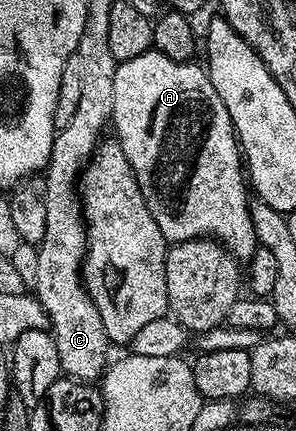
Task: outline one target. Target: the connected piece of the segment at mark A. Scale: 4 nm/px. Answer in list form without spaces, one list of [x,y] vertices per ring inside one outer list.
[[[154,48],[141,56],[133,56],[133,60],[118,63],[113,80],[113,130],[119,133],[117,141],[141,188],[141,196],[168,243],[191,242],[195,238],[218,240],[228,254],[239,260],[250,260],[255,255],[257,239],[239,139],[206,69],[195,65],[194,61],[169,60],[169,56]]]

